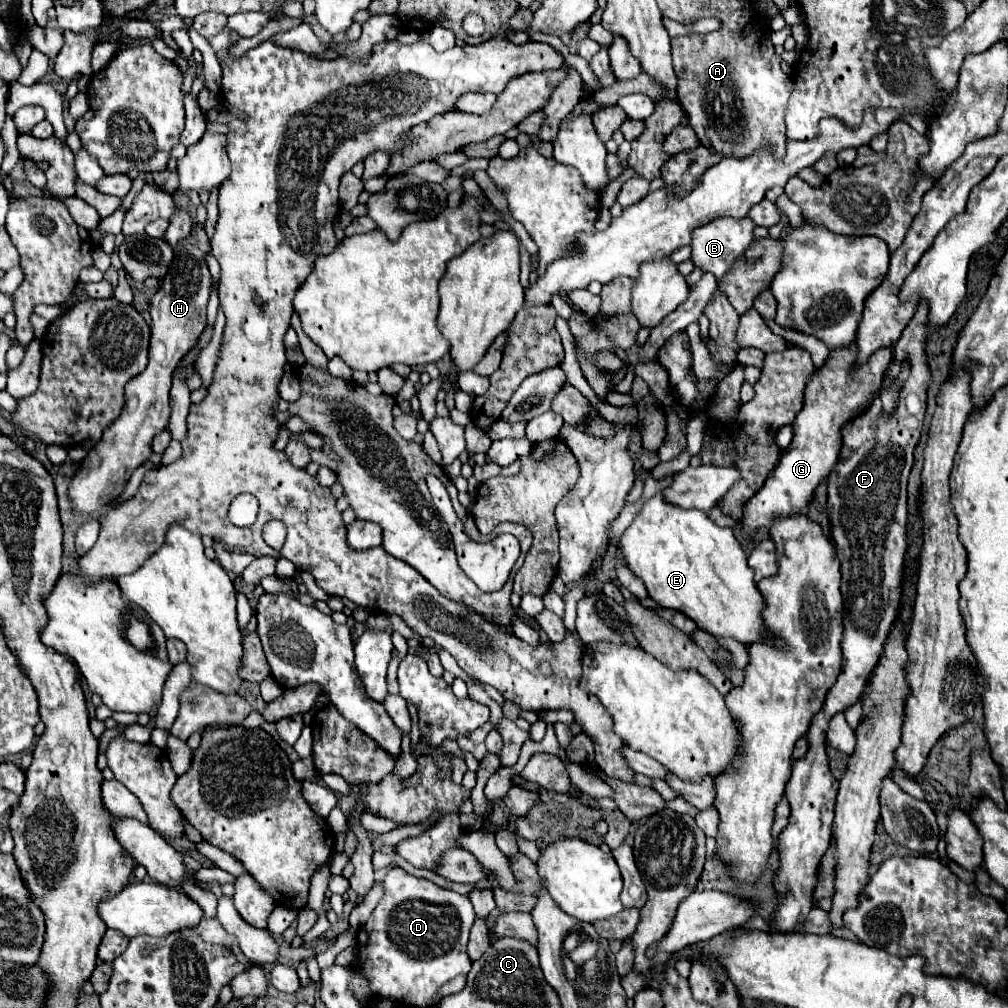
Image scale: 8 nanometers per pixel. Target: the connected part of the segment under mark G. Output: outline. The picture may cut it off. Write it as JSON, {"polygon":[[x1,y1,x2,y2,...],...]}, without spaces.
{"polygon":[[856,344,848,352,830,352,830,358,816,376,808,380,804,392,804,408,794,420,794,438,786,452,782,454,776,470,764,482,764,488,752,496,744,506,742,530,746,540,754,540,760,528,770,528,774,520,788,518,796,514,806,514,814,498,814,490,832,472,840,458,842,448,842,428,856,416,868,410,872,398,880,392,886,370,892,362,892,348,876,350,866,364,856,364]]}

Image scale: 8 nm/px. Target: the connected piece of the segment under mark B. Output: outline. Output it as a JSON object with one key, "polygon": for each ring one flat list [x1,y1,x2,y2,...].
{"polygon":[[718,218,708,222,706,226,696,228,692,236,692,262,704,272,712,272,716,278,722,278,726,272,732,270,734,262,742,258,742,254,754,242,754,228,756,224,750,218,742,218,742,220]]}

